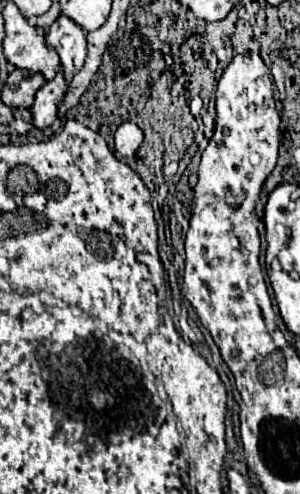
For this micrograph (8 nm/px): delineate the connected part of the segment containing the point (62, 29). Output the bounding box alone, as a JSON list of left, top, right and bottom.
[44,16,86,80]

